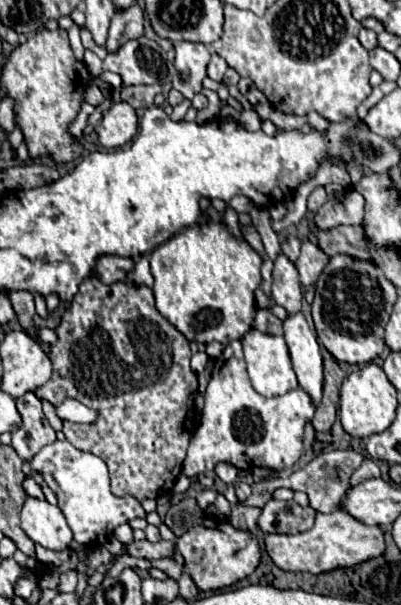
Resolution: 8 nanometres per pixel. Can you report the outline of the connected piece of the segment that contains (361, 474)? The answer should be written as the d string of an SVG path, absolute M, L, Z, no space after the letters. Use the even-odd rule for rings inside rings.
M364 459L364 463L352 473L352 477L350 477L350 487L348 487L348 489L356 487L356 485L360 485L360 483L372 479L372 477L380 477L380 469L378 469L378 465L376 465L372 459Z

